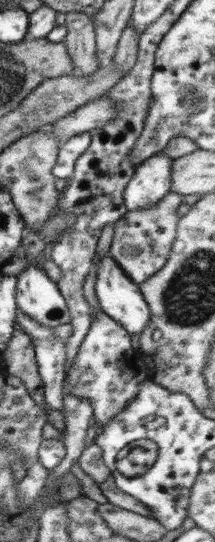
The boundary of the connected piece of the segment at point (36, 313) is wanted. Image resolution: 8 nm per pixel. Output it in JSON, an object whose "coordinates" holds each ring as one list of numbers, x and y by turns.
{"coordinates":[[40,262,27,265,17,275,16,305,18,312,28,315,41,325,56,328,70,323,67,300]]}

